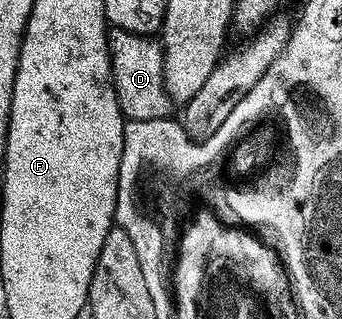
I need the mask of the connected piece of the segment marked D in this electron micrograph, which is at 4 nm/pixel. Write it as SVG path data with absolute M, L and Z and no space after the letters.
M115 30L110 41L110 78L123 116L135 124L153 124L171 114L172 100L164 81L164 56L157 38Z

